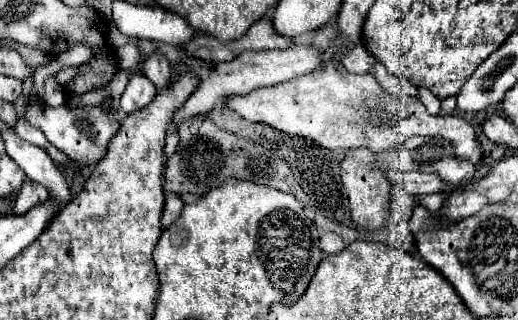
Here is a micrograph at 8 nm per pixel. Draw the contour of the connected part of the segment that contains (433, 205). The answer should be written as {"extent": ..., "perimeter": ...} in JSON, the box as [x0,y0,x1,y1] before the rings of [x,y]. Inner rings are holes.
{"extent":[417,191,451,213],"perimeter":[[[439,191],[439,193],[435,193],[435,195],[421,195],[421,197],[417,197],[417,201],[423,203],[429,211],[439,213],[441,207],[443,207],[443,203],[447,201],[447,195],[449,195],[449,193],[451,193],[451,191]]]}

